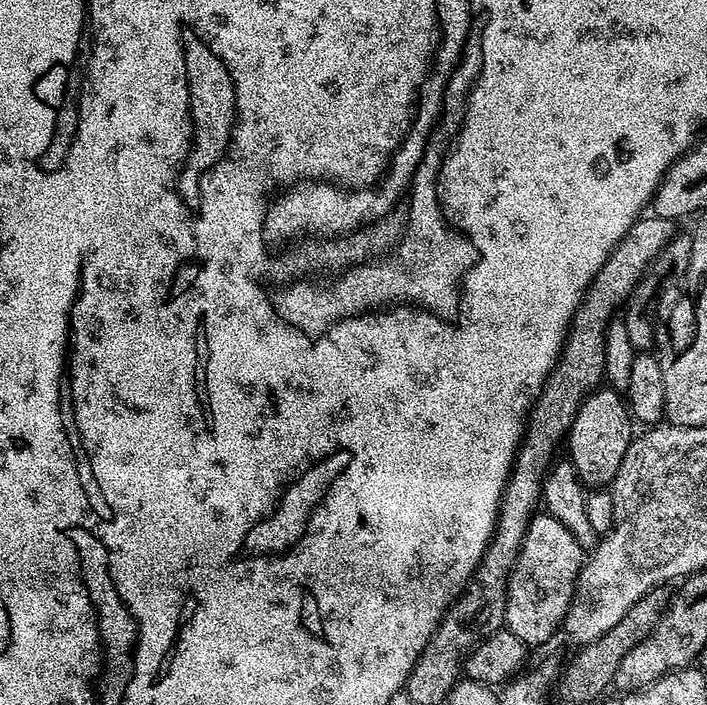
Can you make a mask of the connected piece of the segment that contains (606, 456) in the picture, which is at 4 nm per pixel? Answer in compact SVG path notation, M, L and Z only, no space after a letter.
M600 386L589 392L588 397L580 404L572 428L566 437L566 452L576 468L584 486L611 485L622 458L634 435L634 421L628 411L625 397L611 386Z

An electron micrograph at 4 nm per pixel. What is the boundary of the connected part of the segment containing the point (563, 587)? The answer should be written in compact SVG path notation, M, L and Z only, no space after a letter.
M547 514L532 517L526 530L526 538L522 538L522 546L518 550L518 558L514 570L508 576L508 597L506 598L506 614L504 628L514 634L525 646L544 644L552 635L561 631L567 611L572 604L572 596L577 590L577 580L586 559L586 550L578 544L574 534L557 518Z

